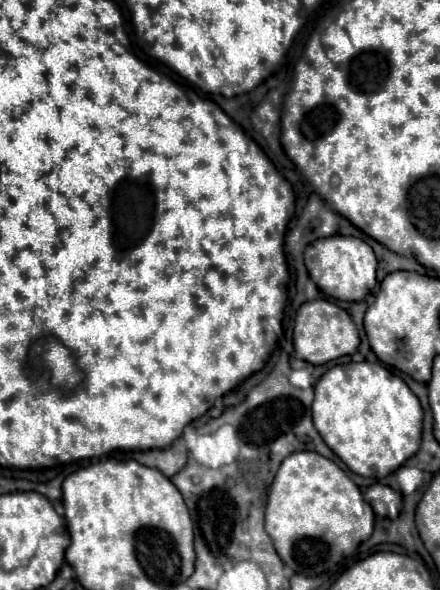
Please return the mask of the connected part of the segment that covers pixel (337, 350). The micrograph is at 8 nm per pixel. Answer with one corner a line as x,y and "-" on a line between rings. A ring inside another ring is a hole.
312,300
304,302
294,320
294,348
296,348
296,358
306,360
310,364
326,364
330,360
336,360
346,354
354,354
360,344
358,330
348,316
346,310
340,306
328,302
328,300

